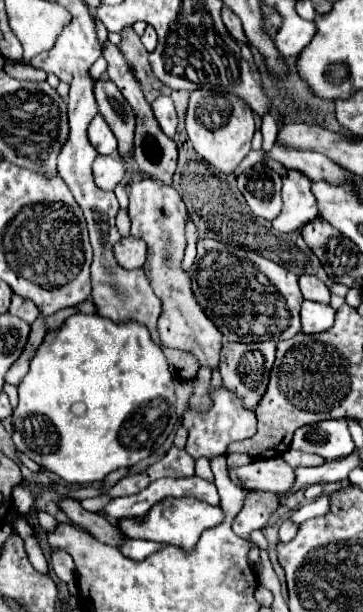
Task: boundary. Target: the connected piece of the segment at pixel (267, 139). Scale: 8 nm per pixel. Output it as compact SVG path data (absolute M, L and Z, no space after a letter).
M268 116L266 120L262 120L262 128L260 128L260 132L262 132L262 152L268 154L270 148L274 146L274 142L276 142L276 132L278 132L276 120L274 120L272 116Z

